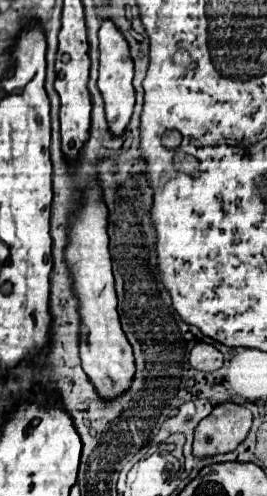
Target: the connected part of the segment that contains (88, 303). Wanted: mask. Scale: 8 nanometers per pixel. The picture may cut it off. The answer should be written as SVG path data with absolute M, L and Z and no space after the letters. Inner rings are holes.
M94 184L86 190L86 198L70 226L70 244L66 248L66 260L72 270L74 290L80 300L80 316L82 316L82 338L80 338L80 358L82 368L90 382L94 384L98 396L108 402L122 396L134 378L134 356L132 346L126 340L118 312L116 312L116 292L114 292L114 276L112 262L108 252L108 234L106 234L106 206L100 200L100 186Z

